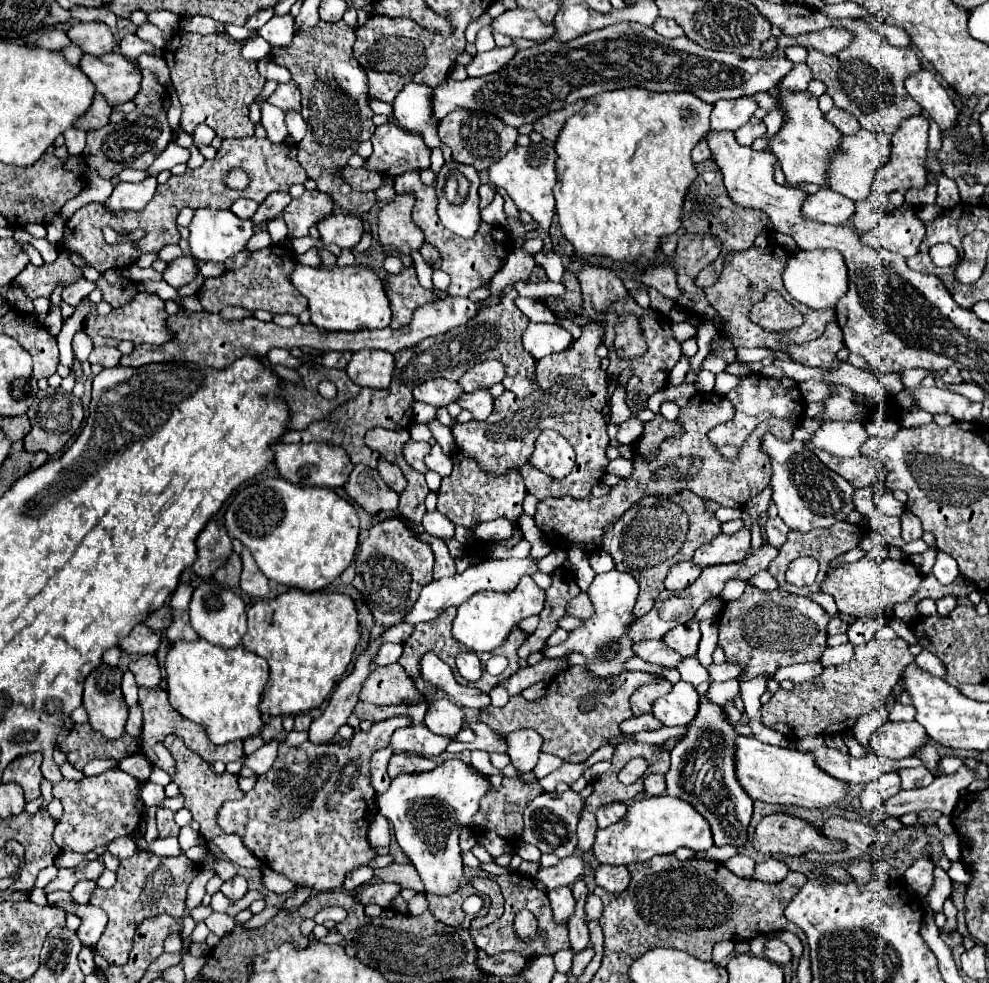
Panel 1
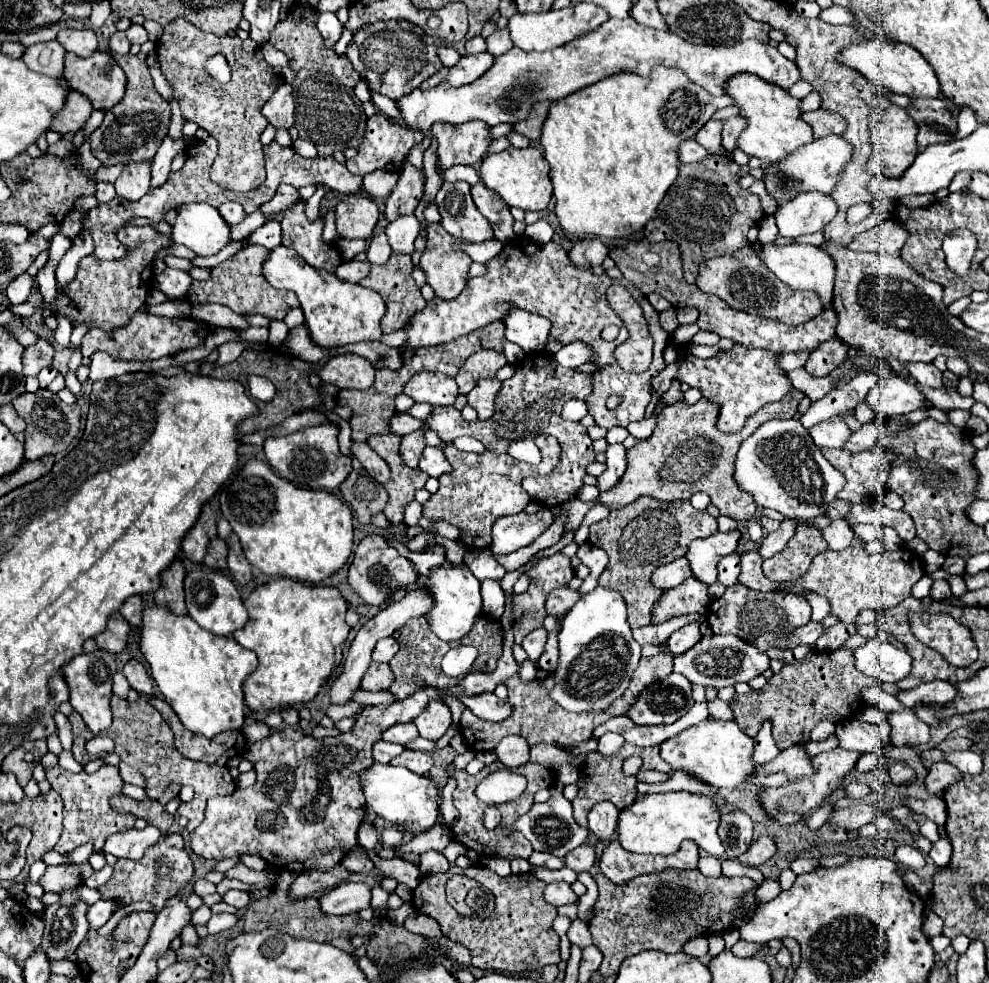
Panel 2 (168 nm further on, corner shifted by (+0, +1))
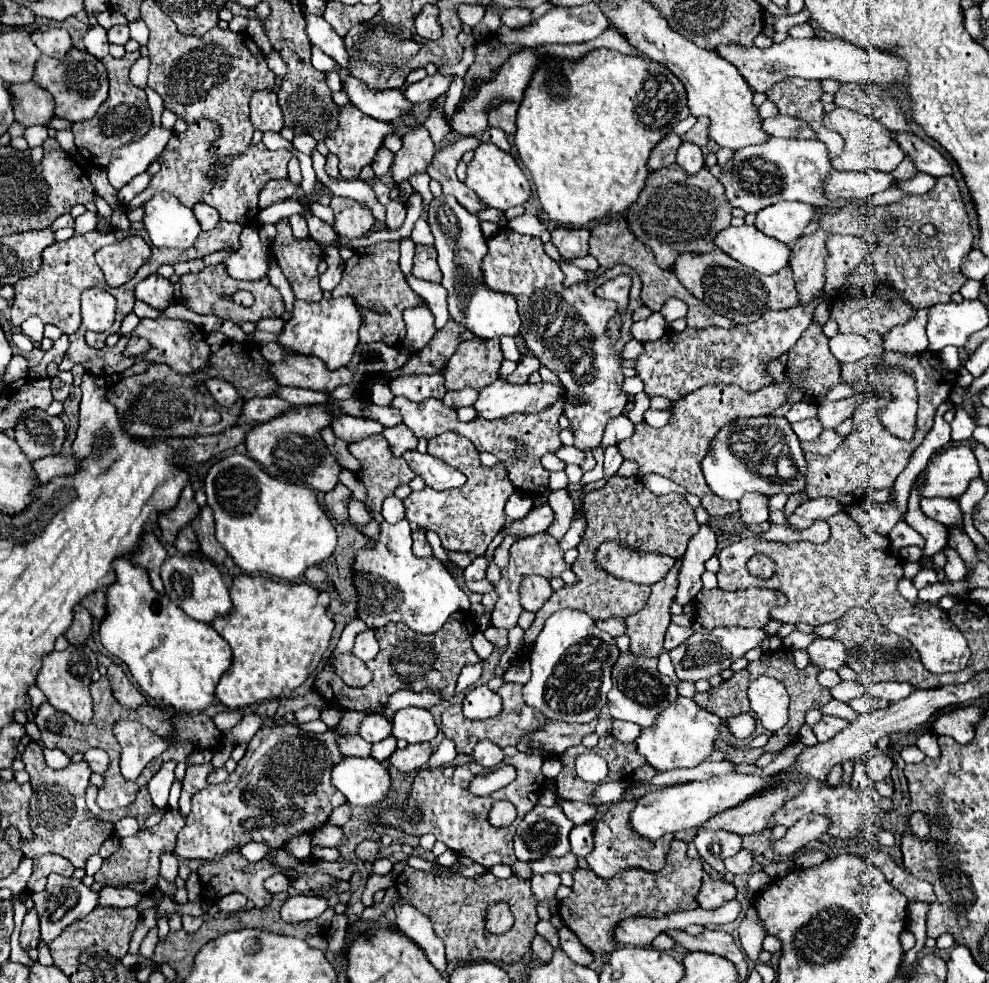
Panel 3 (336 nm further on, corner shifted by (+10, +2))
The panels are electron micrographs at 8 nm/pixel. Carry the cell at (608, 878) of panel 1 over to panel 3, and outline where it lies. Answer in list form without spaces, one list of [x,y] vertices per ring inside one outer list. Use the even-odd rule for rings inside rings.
[[[634,802],[614,804],[598,820],[594,828],[594,850],[586,856],[586,862],[604,880],[614,878],[616,872],[622,872],[628,868],[642,868],[648,872],[658,872],[666,866],[666,856],[668,856],[670,842],[674,840],[674,836],[662,836],[664,840],[658,840],[658,844],[650,844],[648,840],[634,836],[634,832],[630,832],[630,808],[634,808]]]

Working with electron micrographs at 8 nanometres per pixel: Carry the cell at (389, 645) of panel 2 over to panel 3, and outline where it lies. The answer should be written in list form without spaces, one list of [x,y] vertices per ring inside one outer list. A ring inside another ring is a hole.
[[[366,630],[362,634],[356,636],[356,644],[354,644],[354,656],[358,656],[360,660],[368,662],[368,660],[374,660],[374,656],[378,654],[378,640],[374,638],[374,632],[372,630]]]

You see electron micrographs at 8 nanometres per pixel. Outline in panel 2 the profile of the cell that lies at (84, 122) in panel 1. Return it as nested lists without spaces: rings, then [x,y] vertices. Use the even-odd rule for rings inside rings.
[[[70,91],[68,101],[60,109],[60,113],[52,119],[50,131],[56,131],[56,133],[74,131],[76,133],[84,125],[84,121],[90,117],[90,113],[92,113],[90,101],[82,93]]]

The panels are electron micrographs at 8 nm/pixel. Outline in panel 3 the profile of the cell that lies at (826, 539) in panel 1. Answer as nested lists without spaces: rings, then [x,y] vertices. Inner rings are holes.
[[[756,554],[748,562],[748,572],[752,576],[758,576],[758,578],[764,578],[766,580],[766,578],[770,578],[774,574],[774,560],[768,558],[766,554],[764,556],[762,554]]]

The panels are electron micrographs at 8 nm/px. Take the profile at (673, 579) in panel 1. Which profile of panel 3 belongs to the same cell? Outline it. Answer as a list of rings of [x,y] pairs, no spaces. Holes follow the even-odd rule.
[[[606,542],[596,552],[596,564],[600,564],[606,572],[646,586],[660,582],[674,562],[674,558],[664,554],[638,554],[634,550],[622,548],[618,542]]]

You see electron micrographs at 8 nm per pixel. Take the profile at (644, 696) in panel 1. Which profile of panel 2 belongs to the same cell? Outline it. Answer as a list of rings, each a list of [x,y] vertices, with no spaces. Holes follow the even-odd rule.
[[[662,643],[660,649],[662,649],[660,655],[642,657],[642,659],[640,659],[640,665],[636,667],[636,673],[632,673],[630,693],[632,693],[634,697],[638,697],[638,693],[640,693],[644,687],[648,687],[652,681],[662,679],[662,677],[666,677],[666,675],[672,673],[674,655],[670,653],[670,649],[668,649],[666,643]]]

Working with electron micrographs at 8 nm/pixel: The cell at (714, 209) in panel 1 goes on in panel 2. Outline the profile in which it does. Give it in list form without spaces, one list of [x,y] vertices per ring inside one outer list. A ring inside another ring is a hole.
[[[706,157],[702,163],[680,165],[680,173],[678,173],[676,181],[672,183],[672,189],[668,189],[668,193],[664,195],[664,201],[660,203],[660,209],[656,209],[656,217],[652,221],[648,221],[648,225],[644,227],[644,237],[648,241],[676,241],[678,243],[678,247],[682,251],[684,279],[688,283],[696,281],[698,267],[706,259],[720,257],[720,255],[726,255],[726,253],[734,253],[736,249],[748,245],[748,239],[746,239],[748,227],[750,227],[750,223],[756,223],[756,221],[750,221],[750,219],[760,219],[762,217],[759,197],[748,193],[746,189],[742,189],[738,185],[736,171],[738,171],[738,165],[728,157]]]

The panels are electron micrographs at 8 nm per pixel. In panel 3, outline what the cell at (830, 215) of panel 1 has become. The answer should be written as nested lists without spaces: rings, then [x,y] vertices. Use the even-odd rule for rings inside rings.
[[[778,202],[756,214],[756,228],[770,238],[792,244],[812,222],[816,208],[806,202]]]

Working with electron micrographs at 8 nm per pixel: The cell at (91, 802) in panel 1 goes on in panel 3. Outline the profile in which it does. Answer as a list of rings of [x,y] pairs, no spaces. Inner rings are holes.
[[[30,742],[22,754],[26,772],[30,774],[30,784],[34,788],[34,798],[30,806],[30,824],[34,824],[36,840],[30,844],[20,844],[24,856],[40,858],[44,854],[60,854],[70,860],[76,868],[84,868],[88,856],[98,854],[104,840],[114,834],[114,824],[98,820],[86,806],[86,788],[90,786],[92,768],[88,762],[70,764],[64,770],[52,770],[36,742]]]

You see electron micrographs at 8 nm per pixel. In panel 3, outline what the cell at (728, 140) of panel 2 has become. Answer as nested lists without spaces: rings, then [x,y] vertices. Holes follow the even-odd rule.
[[[702,116],[702,118],[698,118],[698,122],[696,122],[688,132],[686,132],[684,140],[694,142],[694,144],[698,144],[700,148],[706,148],[706,146],[708,146],[708,142],[710,142],[708,128],[710,128],[710,120],[708,120],[706,116]]]

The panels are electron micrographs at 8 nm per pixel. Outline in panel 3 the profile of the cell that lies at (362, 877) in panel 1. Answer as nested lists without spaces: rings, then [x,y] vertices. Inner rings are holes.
[[[370,840],[358,844],[358,848],[356,848],[356,856],[358,856],[358,860],[362,860],[362,862],[374,860],[376,852],[378,852],[378,844],[376,844],[376,842],[370,842]]]

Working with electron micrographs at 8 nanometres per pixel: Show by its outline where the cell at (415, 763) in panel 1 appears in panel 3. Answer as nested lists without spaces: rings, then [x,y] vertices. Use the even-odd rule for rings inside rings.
[[[408,744],[406,748],[398,748],[386,762],[392,768],[398,768],[400,772],[412,772],[412,770],[420,770],[428,758],[432,754],[432,746],[430,744]]]

